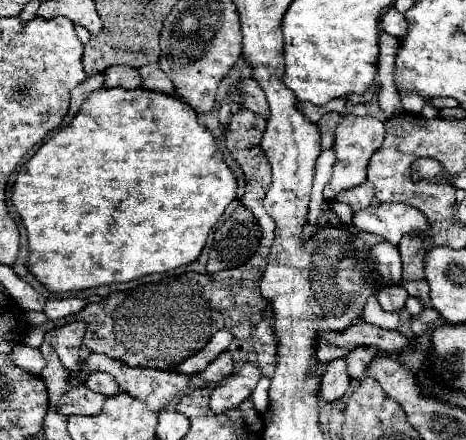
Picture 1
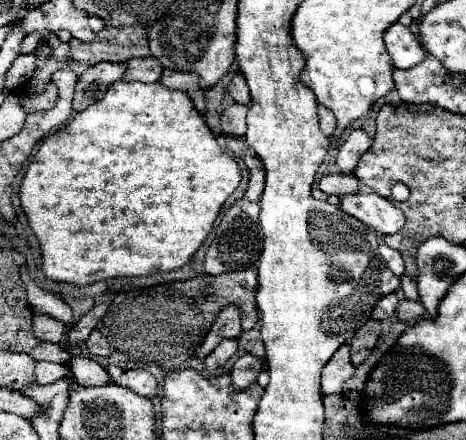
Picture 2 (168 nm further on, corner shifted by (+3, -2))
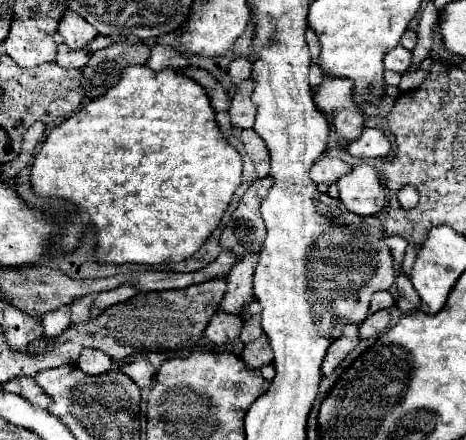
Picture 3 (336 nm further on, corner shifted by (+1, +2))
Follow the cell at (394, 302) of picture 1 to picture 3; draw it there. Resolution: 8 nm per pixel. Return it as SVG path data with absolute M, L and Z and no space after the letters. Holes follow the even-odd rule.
M376 291L372 295L372 303L370 303L372 313L376 313L380 309L390 309L390 307L394 307L394 297L390 291Z

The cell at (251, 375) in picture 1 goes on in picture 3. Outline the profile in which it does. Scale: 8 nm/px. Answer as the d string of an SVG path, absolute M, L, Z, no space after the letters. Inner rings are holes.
M260 337L252 343L248 343L242 351L242 359L252 369L260 369L264 365L270 365L272 363L272 347L270 347L268 339Z

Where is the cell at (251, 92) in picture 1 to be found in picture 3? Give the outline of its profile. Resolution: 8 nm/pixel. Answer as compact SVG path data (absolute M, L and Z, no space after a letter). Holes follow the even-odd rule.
M244 55L236 57L236 59L230 63L230 79L232 79L232 83L234 83L234 85L240 85L240 83L252 73L250 67L252 67L252 65L250 65L250 59L248 59L248 57L244 57Z

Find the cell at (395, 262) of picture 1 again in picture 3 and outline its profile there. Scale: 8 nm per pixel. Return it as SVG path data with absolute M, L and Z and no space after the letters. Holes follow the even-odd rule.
M384 237L384 243L390 247L390 253L394 257L396 263L402 263L404 259L404 251L406 251L406 241L402 237Z

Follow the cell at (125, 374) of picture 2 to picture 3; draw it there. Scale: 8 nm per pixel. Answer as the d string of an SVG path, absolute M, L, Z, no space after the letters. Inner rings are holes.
M148 359L126 363L126 365L120 367L120 371L124 371L138 387L150 387L152 377L154 377L154 367Z

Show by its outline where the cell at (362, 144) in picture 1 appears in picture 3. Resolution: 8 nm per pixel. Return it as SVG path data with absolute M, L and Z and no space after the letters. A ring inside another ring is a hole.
M364 129L360 139L352 141L348 153L356 159L384 159L392 151L388 137L380 129Z

